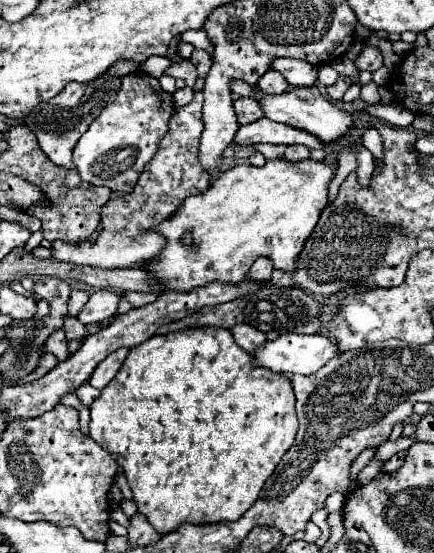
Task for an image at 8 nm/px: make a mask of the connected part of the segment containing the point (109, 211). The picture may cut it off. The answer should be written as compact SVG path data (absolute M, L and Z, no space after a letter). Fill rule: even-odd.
M195 92L190 104L176 108L174 116L170 118L168 132L158 142L158 150L154 158L144 166L144 172L138 178L134 192L114 198L102 206L100 214L100 230L96 242L64 242L54 240L50 248L50 258L56 262L68 262L74 266L94 266L94 268L134 268L144 266L156 260L164 246L166 238L160 232L154 232L152 226L172 218L182 206L184 198L201 194L210 186L210 176L202 170L198 162L198 142L202 132L202 102L204 93Z

